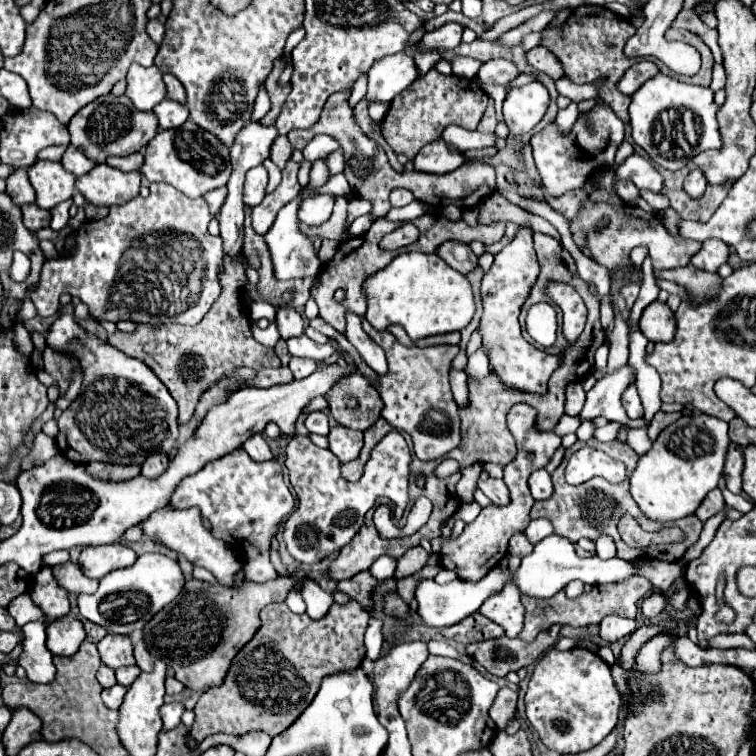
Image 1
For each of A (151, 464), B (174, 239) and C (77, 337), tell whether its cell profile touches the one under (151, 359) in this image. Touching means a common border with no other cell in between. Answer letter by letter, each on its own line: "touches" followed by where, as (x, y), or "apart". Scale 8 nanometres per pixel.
A: apart
B: touches (187, 324)
C: touches (153, 372)

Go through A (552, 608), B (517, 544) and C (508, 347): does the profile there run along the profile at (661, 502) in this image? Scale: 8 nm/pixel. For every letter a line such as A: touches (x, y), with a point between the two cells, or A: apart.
A: apart
B: apart
C: apart

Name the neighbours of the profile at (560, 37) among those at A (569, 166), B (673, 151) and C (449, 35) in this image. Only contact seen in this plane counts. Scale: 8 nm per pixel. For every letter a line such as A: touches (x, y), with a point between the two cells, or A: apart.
A: touches (614, 112)
B: touches (628, 110)
C: apart

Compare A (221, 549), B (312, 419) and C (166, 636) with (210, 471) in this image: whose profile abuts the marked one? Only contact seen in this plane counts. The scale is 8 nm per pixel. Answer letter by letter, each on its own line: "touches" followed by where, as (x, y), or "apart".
A: touches (229, 546)
B: apart
C: touches (261, 582)

